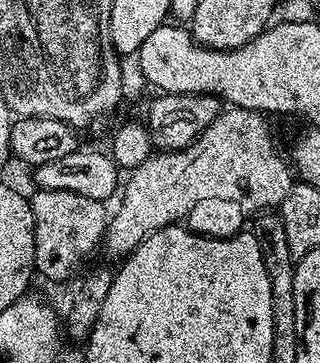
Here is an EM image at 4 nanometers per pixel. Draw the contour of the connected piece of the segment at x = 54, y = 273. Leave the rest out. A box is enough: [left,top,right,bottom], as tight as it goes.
[29,189,108,281]

